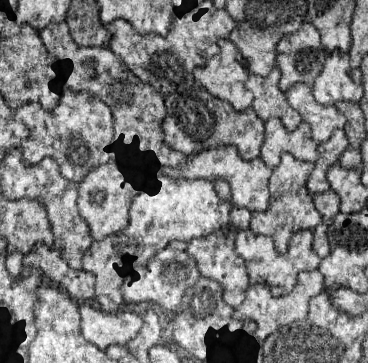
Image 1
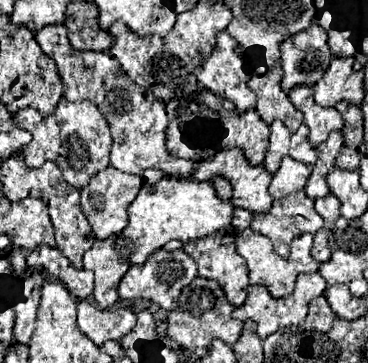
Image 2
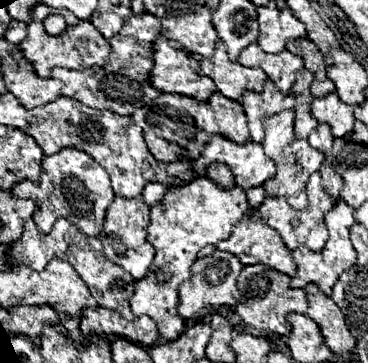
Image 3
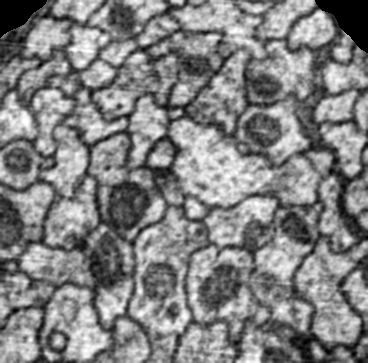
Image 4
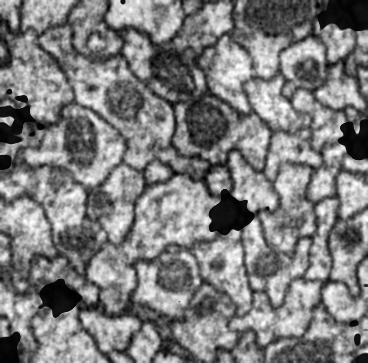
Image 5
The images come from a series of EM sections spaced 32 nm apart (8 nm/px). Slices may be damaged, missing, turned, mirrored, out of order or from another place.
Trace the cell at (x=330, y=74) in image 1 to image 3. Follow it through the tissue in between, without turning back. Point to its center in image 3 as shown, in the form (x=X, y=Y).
(x=277, y=26)

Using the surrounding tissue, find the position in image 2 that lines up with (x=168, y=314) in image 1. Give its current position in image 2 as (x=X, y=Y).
(x=163, y=310)

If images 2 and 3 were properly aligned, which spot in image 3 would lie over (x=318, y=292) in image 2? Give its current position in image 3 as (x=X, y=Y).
(x=350, y=220)

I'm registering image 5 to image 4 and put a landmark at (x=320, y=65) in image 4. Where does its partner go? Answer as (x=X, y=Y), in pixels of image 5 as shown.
(x=187, y=361)

